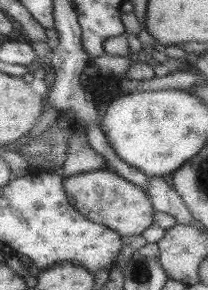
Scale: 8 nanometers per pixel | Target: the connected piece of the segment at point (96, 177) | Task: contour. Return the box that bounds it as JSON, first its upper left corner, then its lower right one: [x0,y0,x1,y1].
[62,169,154,236]

